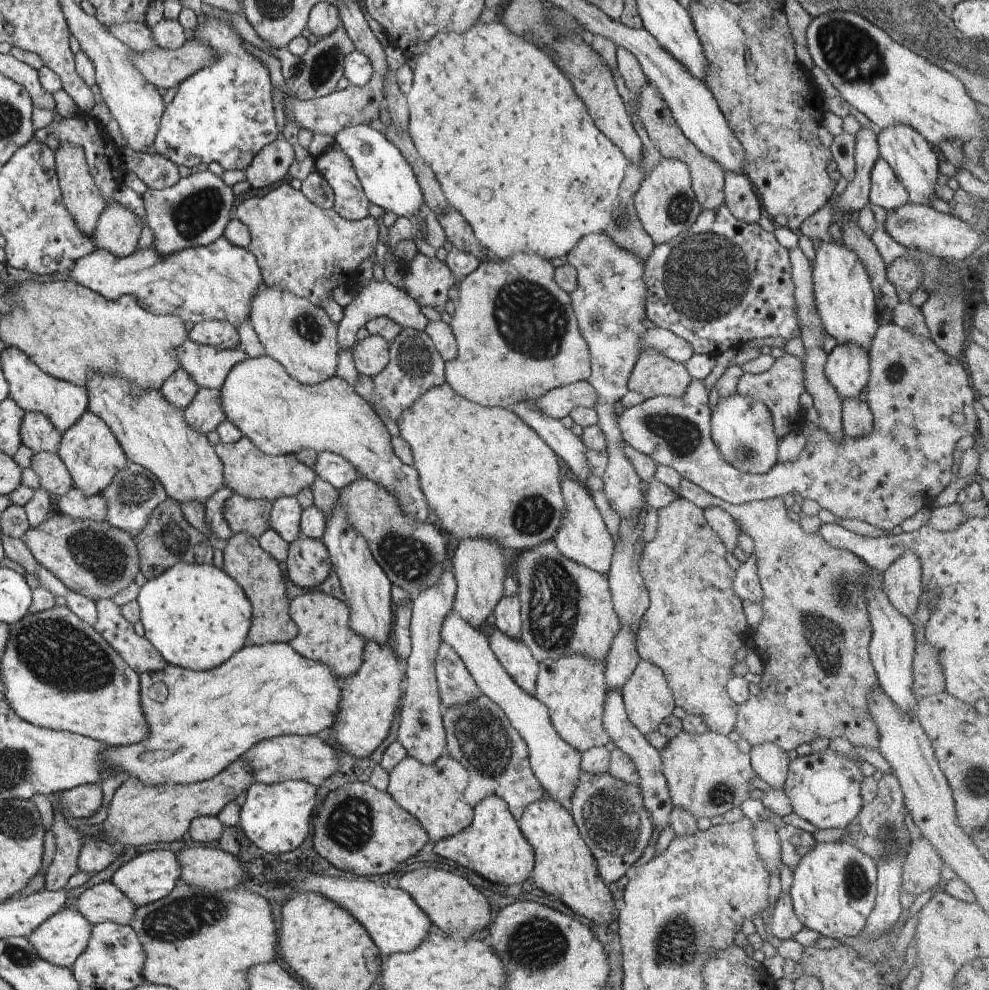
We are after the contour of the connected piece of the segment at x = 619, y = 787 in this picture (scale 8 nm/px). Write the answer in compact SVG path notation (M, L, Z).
M579 772L569 808L580 836L597 860L599 875L610 885L628 872L644 853L653 831L653 820L643 803L638 784L626 783L608 773Z

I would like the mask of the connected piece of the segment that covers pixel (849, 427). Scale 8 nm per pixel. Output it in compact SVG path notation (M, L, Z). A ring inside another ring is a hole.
M846 397L841 403L843 434L858 438L868 434L873 427L873 417L867 401L859 397Z

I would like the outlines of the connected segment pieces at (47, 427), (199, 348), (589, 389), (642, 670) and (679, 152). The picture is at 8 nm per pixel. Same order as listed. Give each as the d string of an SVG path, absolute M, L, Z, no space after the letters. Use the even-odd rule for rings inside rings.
M27 411L22 424L23 444L35 453L52 452L60 446L63 431L45 414Z
M189 338L178 348L179 368L184 372L188 372L188 376L198 384L199 388L209 388L210 390L221 390L228 373L231 372L234 366L248 357L240 347L236 350L222 350L220 347L192 342Z
M578 381L552 389L532 402L549 417L561 419L576 407L594 409L598 399L596 389L588 381Z
M640 659L632 676L621 686L628 720L642 733L656 731L658 725L672 715L675 704L663 670L648 659Z
M649 82L644 83L639 88L637 96L640 120L650 137L650 142L664 158L670 157L681 160L689 168L691 187L702 210L714 210L724 205L725 194L723 193L723 188L725 178L724 170L722 170L721 166L716 161L708 158L692 141L689 141L684 136L668 105L652 84Z

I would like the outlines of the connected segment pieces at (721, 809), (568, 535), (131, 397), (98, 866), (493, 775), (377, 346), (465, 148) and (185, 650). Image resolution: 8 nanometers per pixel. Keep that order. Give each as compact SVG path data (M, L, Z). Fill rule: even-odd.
M682 730L659 753L674 806L685 808L696 818L726 814L751 798L750 784L758 771L751 765L751 755L740 751L727 735L710 730L702 734Z
M566 470L562 473L560 488L565 505L560 524L552 538L555 545L566 558L608 575L613 561L615 542L591 494L583 482Z
M91 374L86 382L87 393L90 395L90 412L99 415L114 431L122 444L124 454L130 463L136 463L148 469L166 488L167 496L177 500L198 501L205 504L218 490L224 487L225 466L223 459L216 454L215 447L210 445L205 434L192 430L186 421L186 410L176 408L164 398L162 390L144 390L144 394L132 394L132 384L120 376L111 374Z
M84 836L83 848L79 854L79 870L95 874L110 866L118 855L108 843Z
M485 694L466 704L443 708L446 754L465 766L469 774L466 802L474 808L484 797L496 795L506 802L514 818L519 821L524 809L544 796L543 786L529 761L526 741L510 724L500 706Z
M370 335L353 349L354 364L359 374L374 377L389 361L389 342L382 336Z
M495 19L488 24L477 21L462 34L435 34L422 49L416 62L413 83L406 94L409 110L408 133L417 153L432 169L450 206L466 219L484 249L487 248L501 259L514 253L528 253L550 260L567 255L584 235L604 231L611 218L609 211L618 201L621 180L630 161L622 149L596 126L586 105L574 92L571 82L544 50L514 34L500 20Z
M180 563L140 587L137 597L145 637L159 650L170 665L205 671L222 665L249 642L253 608L243 587L227 573L213 564Z

